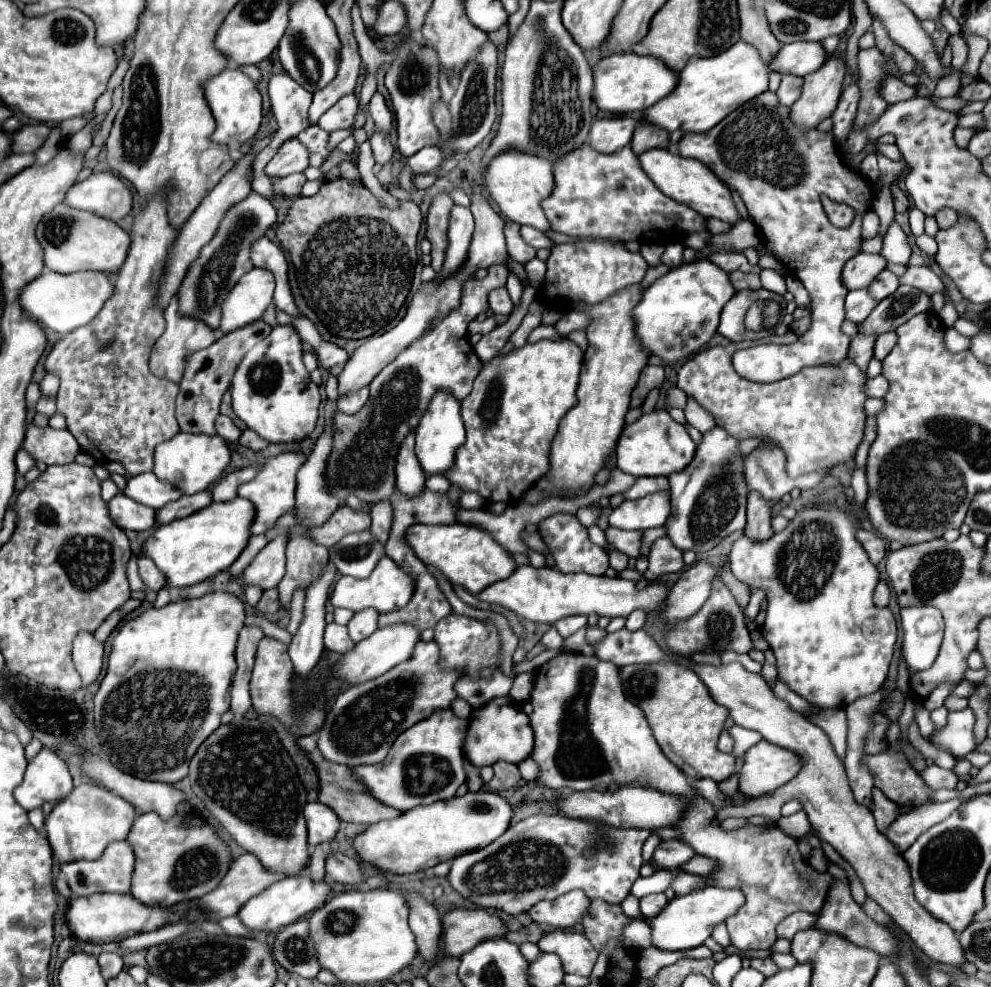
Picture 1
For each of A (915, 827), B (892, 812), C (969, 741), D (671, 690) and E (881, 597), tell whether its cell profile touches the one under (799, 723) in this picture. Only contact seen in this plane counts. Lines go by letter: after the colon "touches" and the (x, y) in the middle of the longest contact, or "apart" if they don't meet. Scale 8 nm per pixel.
A: touches (892, 843)
B: touches (875, 823)
C: apart
D: touches (709, 692)
E: apart

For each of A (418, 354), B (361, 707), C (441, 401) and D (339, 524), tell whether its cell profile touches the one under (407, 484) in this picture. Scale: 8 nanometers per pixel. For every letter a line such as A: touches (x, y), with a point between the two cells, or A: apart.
A: touches (396, 455)
B: apart
C: touches (416, 457)
D: apart

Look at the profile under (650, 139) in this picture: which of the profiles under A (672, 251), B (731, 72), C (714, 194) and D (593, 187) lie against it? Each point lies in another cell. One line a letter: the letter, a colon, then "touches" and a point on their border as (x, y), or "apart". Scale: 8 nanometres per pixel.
A: apart
B: touches (653, 126)
C: touches (652, 149)
D: touches (633, 150)

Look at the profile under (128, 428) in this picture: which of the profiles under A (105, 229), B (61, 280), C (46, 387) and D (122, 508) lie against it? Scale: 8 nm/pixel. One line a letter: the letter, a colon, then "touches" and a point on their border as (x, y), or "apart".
A: touches (126, 254)
B: touches (97, 314)
C: touches (58, 380)
D: apart

